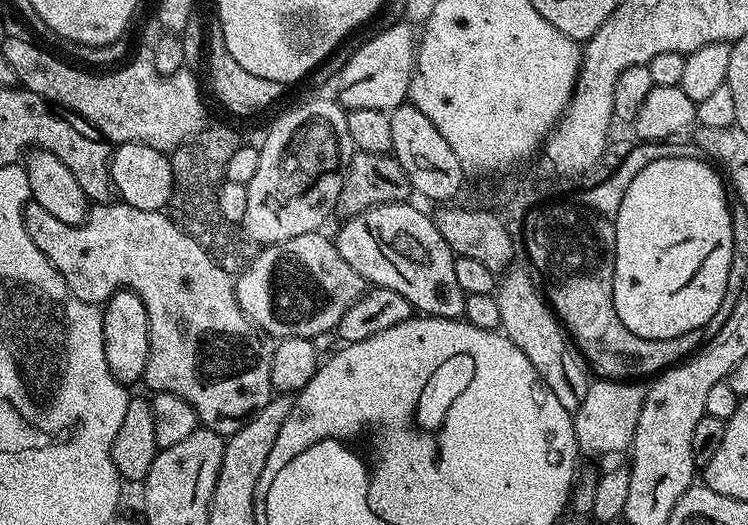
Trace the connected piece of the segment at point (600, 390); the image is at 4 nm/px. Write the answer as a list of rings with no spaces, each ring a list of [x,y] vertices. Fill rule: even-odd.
[[[593,379],[586,390],[586,399],[574,414],[572,425],[576,431],[576,447],[581,453],[608,456],[611,452],[627,453],[632,447],[638,414],[642,414],[645,385],[640,382]]]

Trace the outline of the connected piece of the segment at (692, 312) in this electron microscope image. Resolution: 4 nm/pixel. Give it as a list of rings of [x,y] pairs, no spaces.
[[[694,156],[662,158],[650,162],[650,166],[646,166],[646,170],[642,170],[642,174],[638,174],[638,178],[634,178],[634,182],[630,182],[630,187],[627,188],[626,194],[622,198],[622,206],[618,206],[616,261],[614,262],[614,310],[618,310],[618,318],[622,318],[622,326],[626,326],[626,330],[630,330],[642,338],[674,338],[678,334],[686,334],[690,330],[704,329],[714,317],[726,294],[726,280],[731,264],[732,214],[728,198],[730,200],[725,177],[707,159]]]

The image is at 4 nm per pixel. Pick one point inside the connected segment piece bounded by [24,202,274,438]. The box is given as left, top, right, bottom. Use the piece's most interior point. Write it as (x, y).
(203, 347)

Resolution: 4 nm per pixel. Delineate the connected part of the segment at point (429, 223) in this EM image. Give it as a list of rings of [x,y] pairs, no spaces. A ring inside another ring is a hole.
[[[412,202],[403,204],[379,204],[368,212],[357,216],[349,216],[343,221],[340,233],[334,236],[334,243],[338,254],[358,270],[358,274],[369,285],[386,290],[394,290],[402,294],[412,303],[417,313],[425,316],[441,316],[447,320],[463,317],[464,291],[458,286],[458,278],[454,275],[456,256],[450,246],[442,238],[436,228],[435,219],[424,212],[419,212]]]

